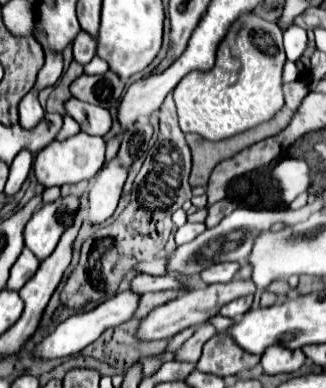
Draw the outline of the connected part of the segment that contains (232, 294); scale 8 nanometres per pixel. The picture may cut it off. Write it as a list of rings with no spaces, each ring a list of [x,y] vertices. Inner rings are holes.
[[[235,278],[229,284],[199,286],[191,292],[181,294],[177,300],[171,300],[163,306],[157,306],[153,312],[149,312],[141,320],[141,324],[137,326],[135,336],[137,336],[137,340],[167,340],[167,338],[173,338],[177,332],[181,332],[185,328],[191,328],[191,326],[199,326],[205,320],[209,320],[211,316],[219,314],[221,306],[225,306],[227,302],[231,302],[235,298],[241,298],[241,296],[249,296],[249,294],[255,294],[255,284],[251,280],[241,280],[241,278]]]

